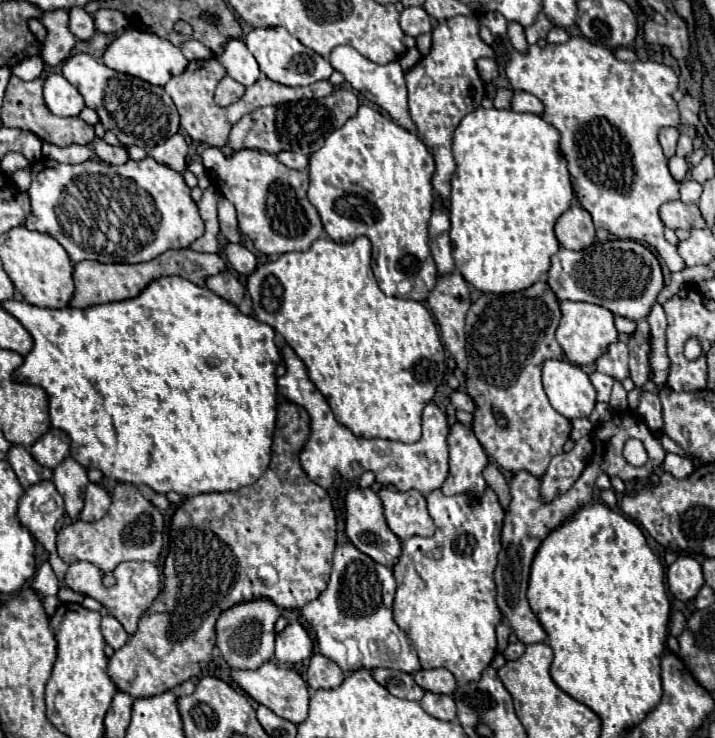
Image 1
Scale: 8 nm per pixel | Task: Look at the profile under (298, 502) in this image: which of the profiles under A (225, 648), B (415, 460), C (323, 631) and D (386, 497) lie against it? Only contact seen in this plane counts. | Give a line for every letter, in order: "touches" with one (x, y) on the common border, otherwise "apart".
A: touches (236, 605)
B: touches (304, 444)
C: touches (327, 581)
D: apart

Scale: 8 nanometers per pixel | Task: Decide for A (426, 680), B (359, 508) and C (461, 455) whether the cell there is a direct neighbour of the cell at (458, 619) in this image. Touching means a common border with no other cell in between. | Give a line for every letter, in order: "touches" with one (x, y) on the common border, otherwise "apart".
A: touches (446, 669)
B: touches (399, 555)
C: touches (463, 494)

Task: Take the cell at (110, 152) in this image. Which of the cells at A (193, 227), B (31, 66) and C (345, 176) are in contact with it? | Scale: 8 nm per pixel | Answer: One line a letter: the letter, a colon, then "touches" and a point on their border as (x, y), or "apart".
A: touches (110, 163)
B: apart
C: apart

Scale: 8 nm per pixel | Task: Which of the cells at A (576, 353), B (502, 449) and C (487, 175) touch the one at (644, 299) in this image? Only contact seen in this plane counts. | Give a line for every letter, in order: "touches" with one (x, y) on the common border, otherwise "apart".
A: touches (590, 303)
B: touches (552, 290)
C: touches (550, 263)

